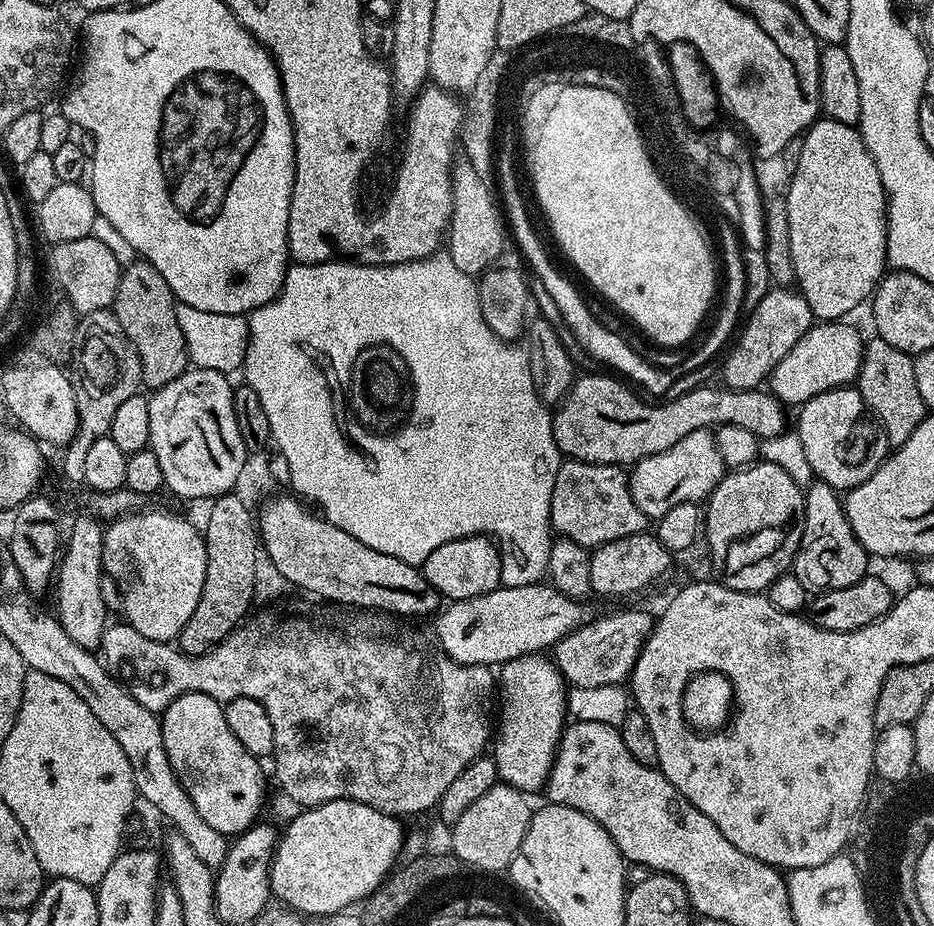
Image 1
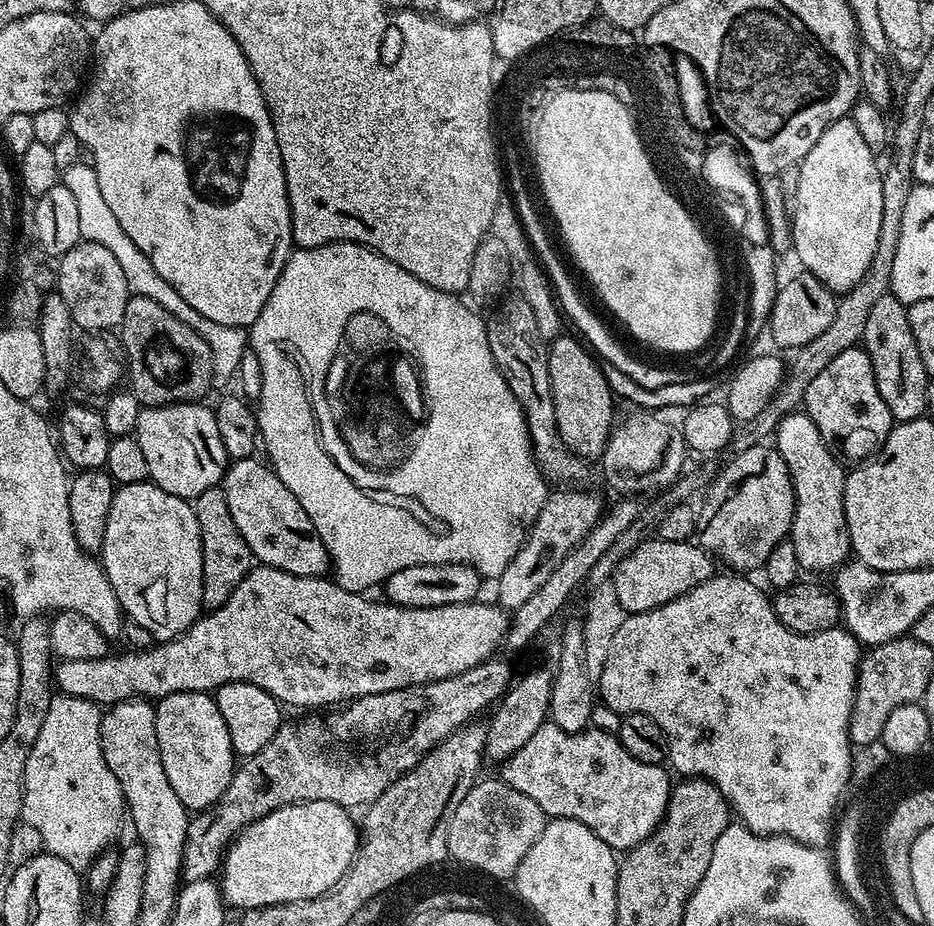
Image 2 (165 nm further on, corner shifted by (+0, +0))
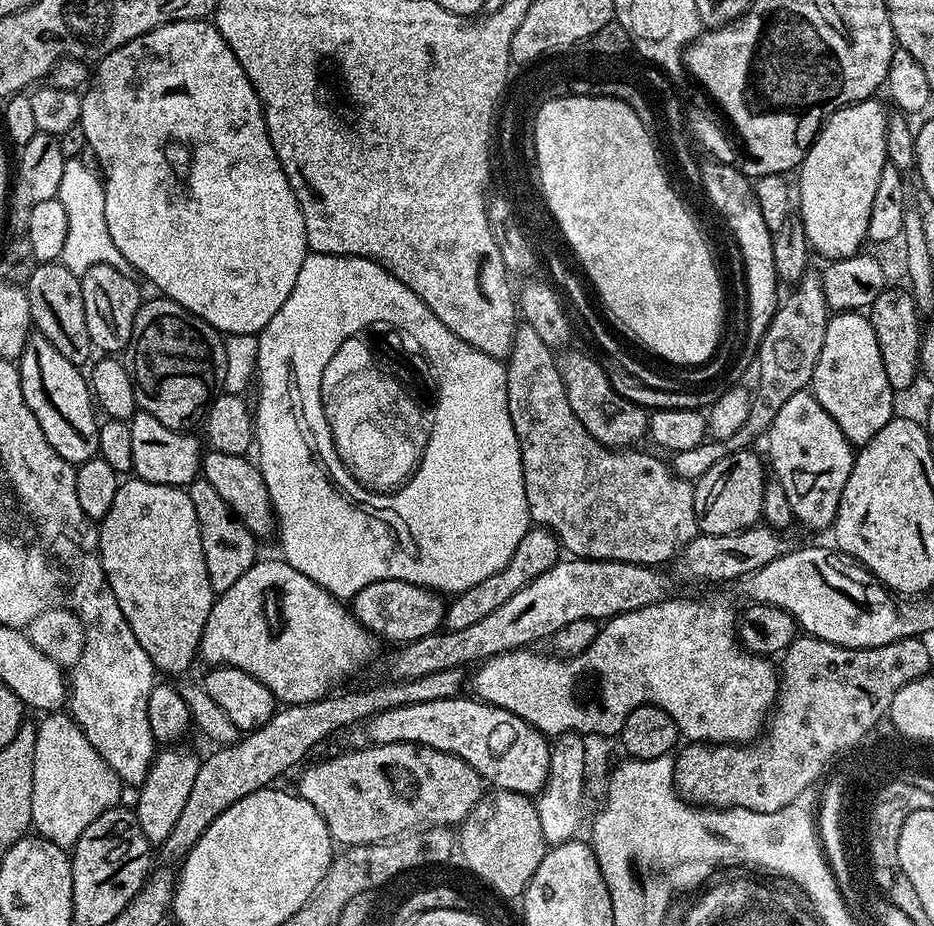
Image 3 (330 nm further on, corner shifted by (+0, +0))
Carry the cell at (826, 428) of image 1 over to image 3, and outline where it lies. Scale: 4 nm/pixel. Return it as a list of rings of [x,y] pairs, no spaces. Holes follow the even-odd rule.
[[[837,312],[829,319],[810,390],[853,446],[870,442],[886,422],[893,420],[894,393],[882,366],[882,350],[878,350],[874,326],[864,312]]]

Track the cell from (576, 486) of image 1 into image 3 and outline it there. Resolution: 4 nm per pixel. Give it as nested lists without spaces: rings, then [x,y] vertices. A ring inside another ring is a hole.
[[[539,526],[529,527],[522,542],[518,542],[518,550],[514,550],[510,562],[506,562],[506,566],[502,566],[502,570],[498,570],[490,578],[478,582],[478,586],[470,586],[470,590],[459,593],[453,599],[456,601],[453,604],[451,601],[447,605],[443,627],[447,630],[462,630],[465,626],[471,626],[472,623],[479,622],[481,618],[486,618],[486,614],[498,610],[498,606],[502,606],[502,602],[514,598],[514,594],[518,594],[518,590],[522,590],[522,586],[526,586],[531,580],[538,578],[538,574],[555,566],[561,552],[560,541],[556,539],[553,532]]]

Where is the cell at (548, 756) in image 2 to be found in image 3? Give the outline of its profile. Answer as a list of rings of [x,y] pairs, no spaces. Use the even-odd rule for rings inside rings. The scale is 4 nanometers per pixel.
[[[467,694],[442,698],[434,702],[418,702],[410,706],[398,706],[394,709],[382,710],[363,721],[365,745],[373,744],[421,744],[434,750],[442,750],[446,754],[454,754],[462,758],[480,779],[493,789],[521,792],[523,796],[539,793],[548,781],[550,770],[550,740],[543,732],[530,726],[526,720],[518,718],[510,710],[502,710],[493,704],[485,704],[479,698]]]

